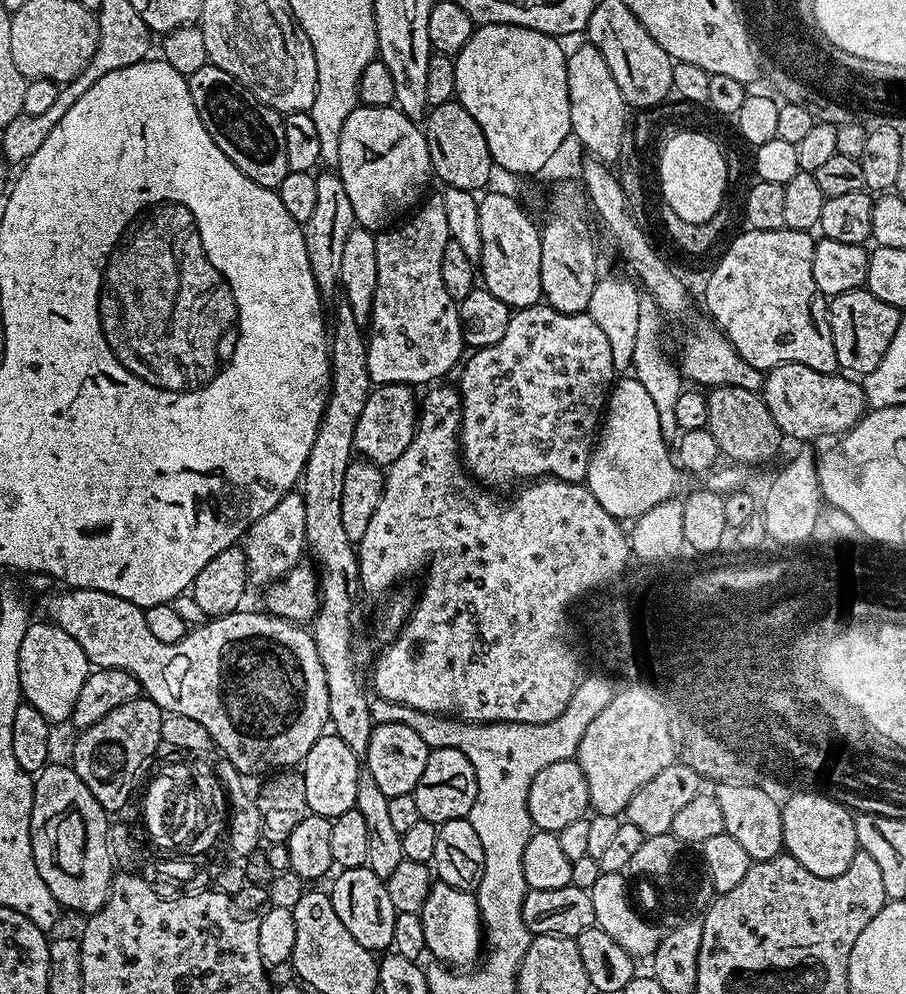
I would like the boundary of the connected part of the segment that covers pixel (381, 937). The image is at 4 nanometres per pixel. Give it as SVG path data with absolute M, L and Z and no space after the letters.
M366 866L346 868L339 875L332 888L330 887L330 895L334 914L342 918L342 926L346 926L346 930L350 930L350 935L371 952L380 954L391 949L397 910L394 902L390 902L390 890L385 880L378 878L378 874L374 874L374 870Z

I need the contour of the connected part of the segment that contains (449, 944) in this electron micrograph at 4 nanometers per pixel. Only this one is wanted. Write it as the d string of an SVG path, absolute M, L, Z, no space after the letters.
M433 883L426 902L420 908L422 930L426 930L426 949L432 960L456 970L468 970L482 956L482 925L480 907L475 895L449 884Z

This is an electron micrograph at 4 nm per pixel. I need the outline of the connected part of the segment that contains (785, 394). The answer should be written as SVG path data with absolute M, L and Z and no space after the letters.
M779 364L767 369L762 395L770 414L774 414L774 422L778 422L785 437L793 436L796 440L804 440L800 442L812 442L808 440L816 440L819 436L839 437L850 431L866 415L868 400L864 396L864 385L857 381L855 384L852 380L855 379L844 374L810 370L810 366L801 364Z

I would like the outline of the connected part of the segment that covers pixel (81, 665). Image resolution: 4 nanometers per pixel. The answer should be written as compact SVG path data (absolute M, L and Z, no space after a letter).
M51 622L43 623L29 623L22 638L22 650L18 650L20 695L23 703L34 706L34 710L38 710L49 724L59 726L63 720L64 723L71 721L74 702L78 702L90 665L86 654L82 654L82 646L78 646L66 630Z

